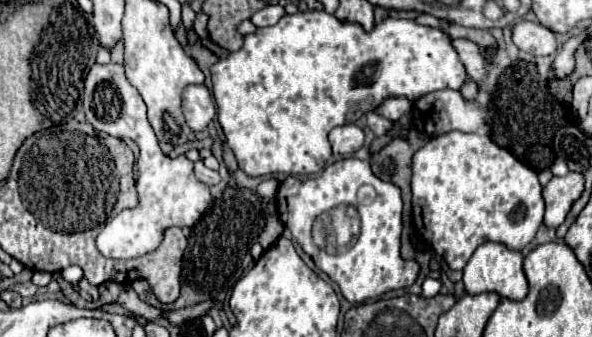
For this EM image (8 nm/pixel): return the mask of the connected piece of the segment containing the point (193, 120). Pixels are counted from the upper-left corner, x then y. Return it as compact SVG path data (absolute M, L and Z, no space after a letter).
M187 86L183 90L183 116L193 132L201 132L215 118L215 102L207 86Z

